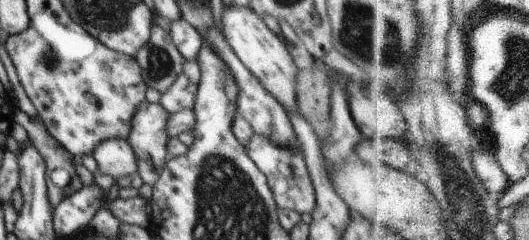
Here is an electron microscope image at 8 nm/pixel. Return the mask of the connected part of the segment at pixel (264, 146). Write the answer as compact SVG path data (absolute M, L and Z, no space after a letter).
M254 134L245 147L248 156L267 178L278 207L296 210L301 215L305 212L313 212L317 205L315 188L300 150L292 151L287 147L279 147L271 143L264 135L259 134Z

